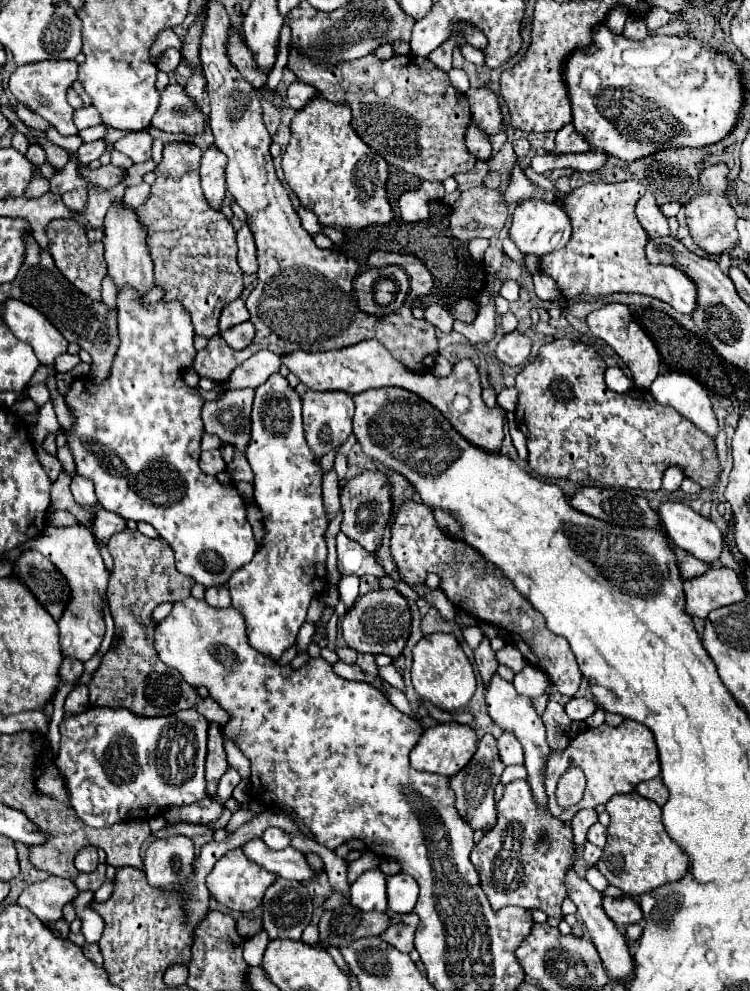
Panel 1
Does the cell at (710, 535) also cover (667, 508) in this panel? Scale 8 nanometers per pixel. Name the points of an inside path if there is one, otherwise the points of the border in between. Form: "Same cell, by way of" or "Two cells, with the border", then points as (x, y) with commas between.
Same cell, by way of (700, 535)

